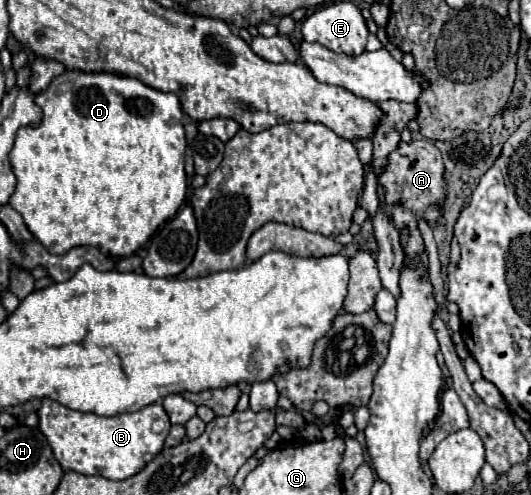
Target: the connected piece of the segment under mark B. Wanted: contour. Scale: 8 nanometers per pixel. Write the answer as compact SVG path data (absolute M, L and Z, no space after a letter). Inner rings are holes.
M41 399L41 407L37 409L37 415L39 415L39 429L47 437L53 457L59 461L59 465L65 471L75 471L75 473L83 473L83 475L101 475L107 479L127 479L127 477L135 475L139 469L143 469L143 465L147 465L151 459L155 459L155 455L163 449L165 437L171 429L169 417L159 403L147 405L135 413L99 417L95 413L73 411L53 399Z

